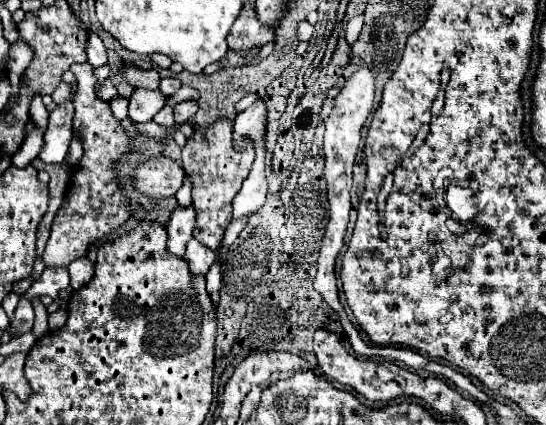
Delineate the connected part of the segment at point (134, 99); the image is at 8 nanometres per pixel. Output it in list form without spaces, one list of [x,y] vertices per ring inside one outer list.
[[[136,89],[130,97],[130,119],[134,123],[148,123],[152,117],[166,105],[170,95],[164,95],[162,91],[146,91]]]

